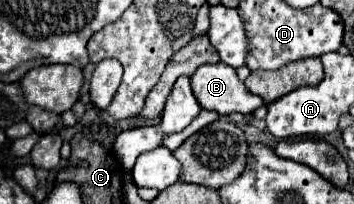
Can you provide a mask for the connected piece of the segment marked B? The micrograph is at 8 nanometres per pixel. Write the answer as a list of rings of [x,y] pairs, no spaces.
[[[223,62],[199,66],[191,76],[191,88],[197,102],[219,116],[227,116],[231,112],[251,114],[263,106],[263,100],[251,94],[237,78],[237,72]]]

